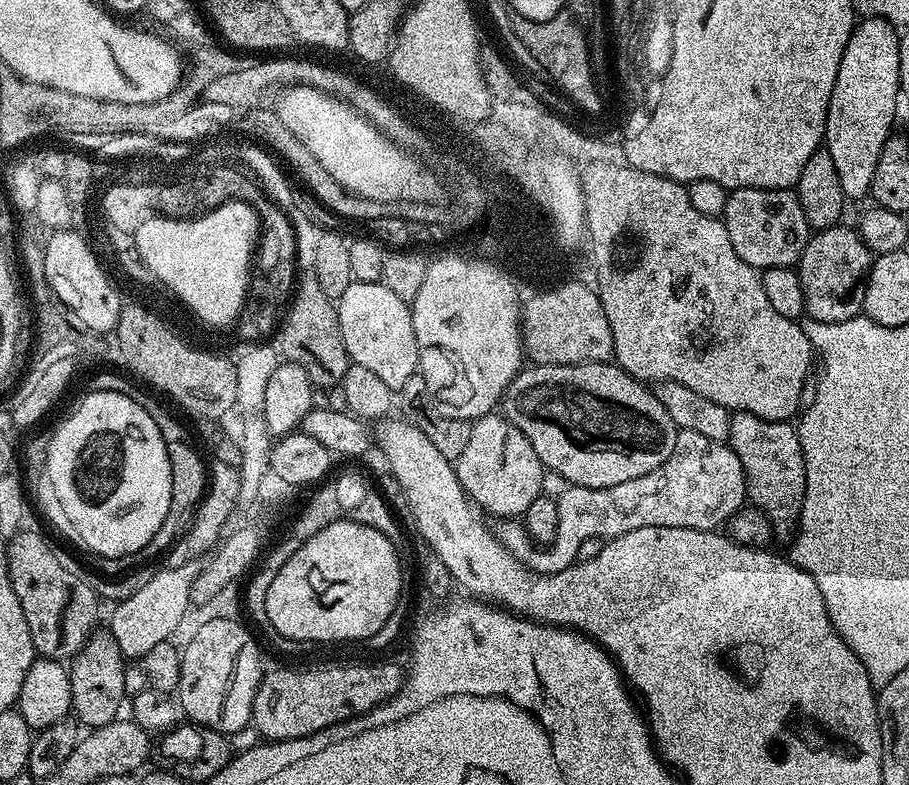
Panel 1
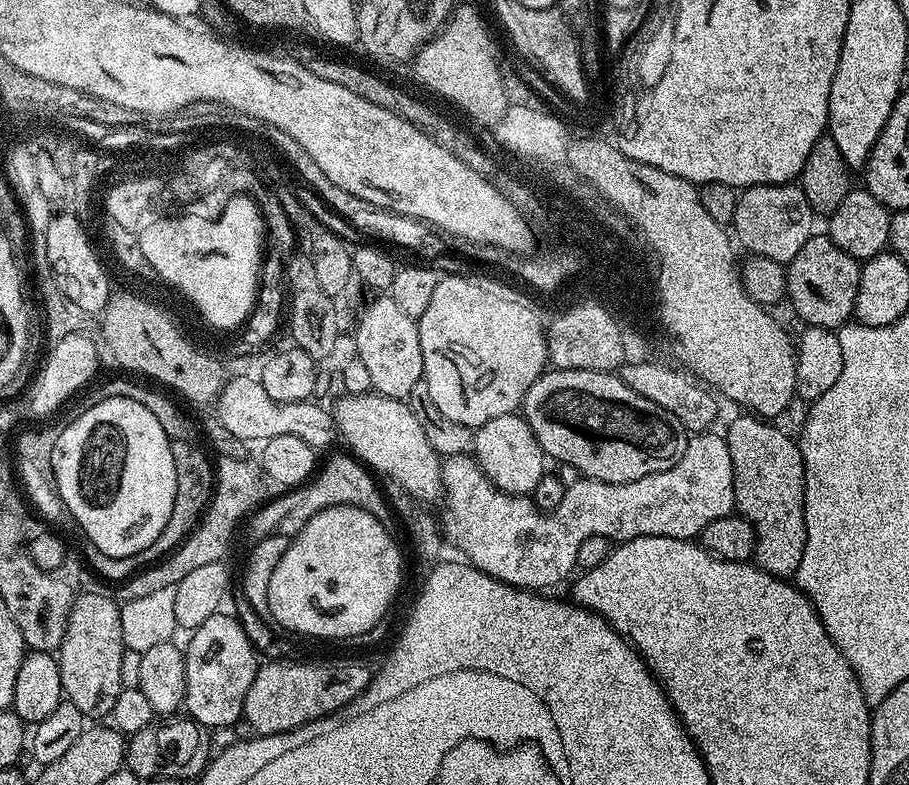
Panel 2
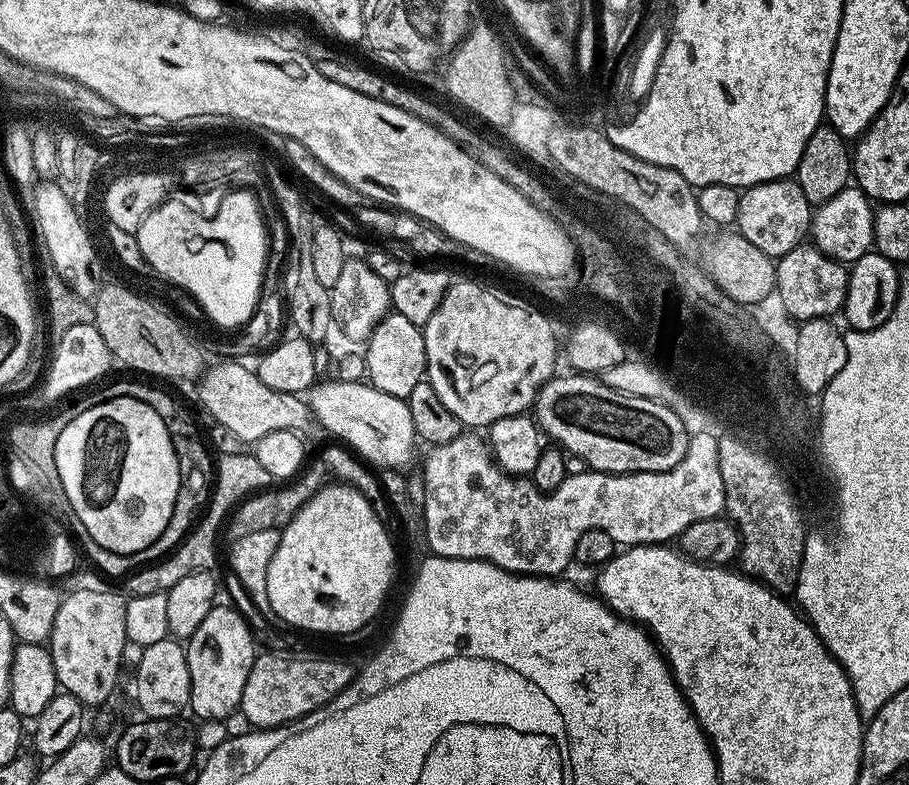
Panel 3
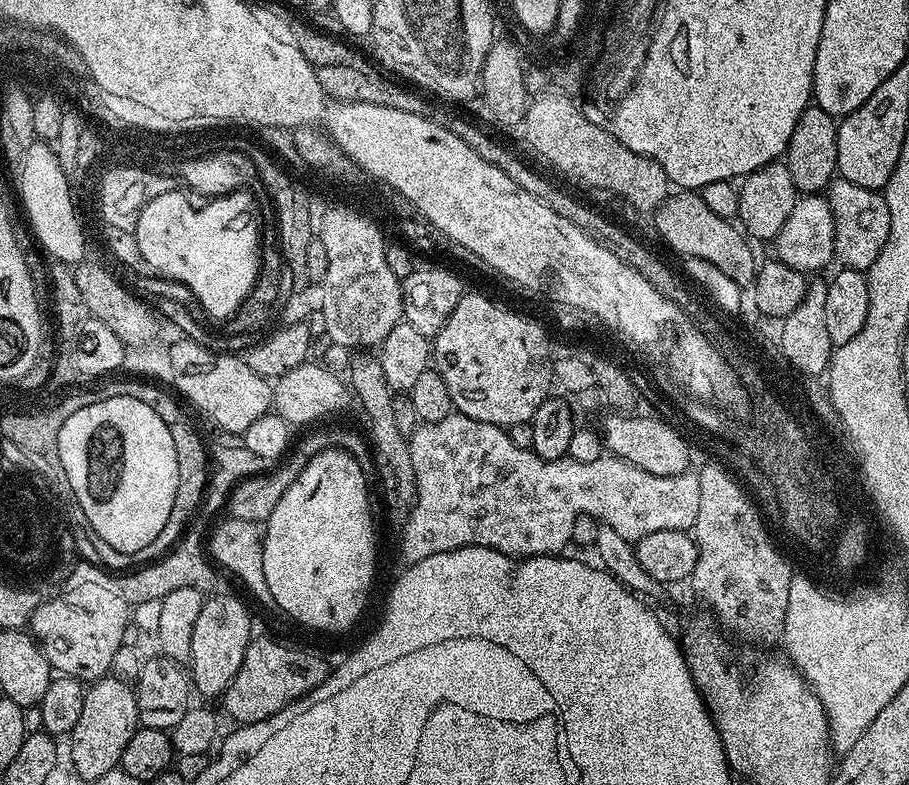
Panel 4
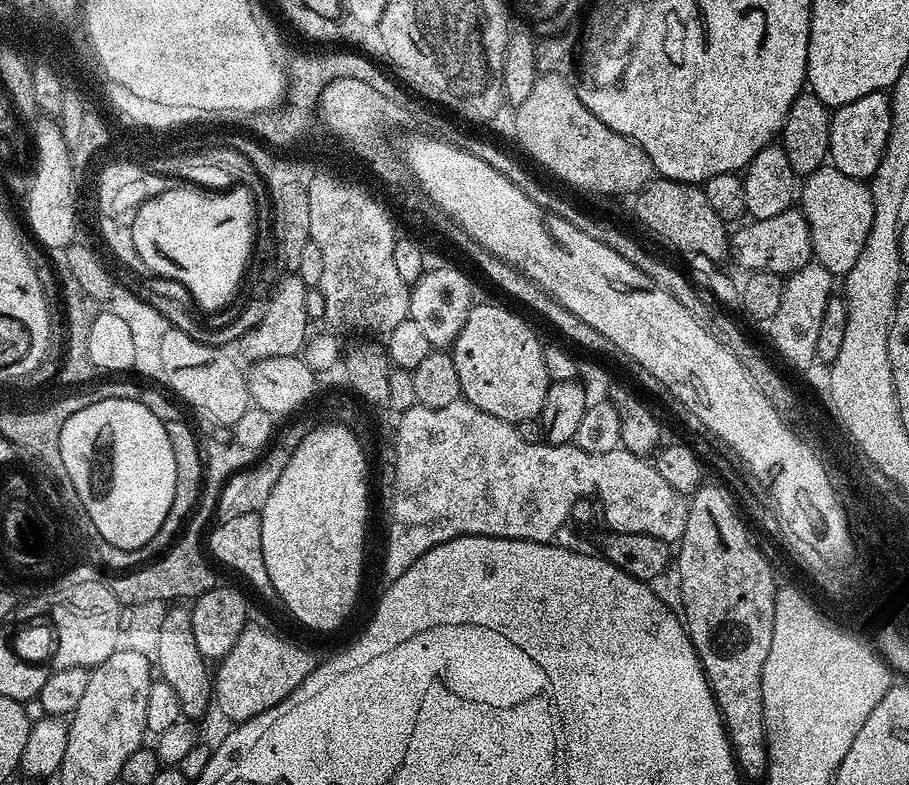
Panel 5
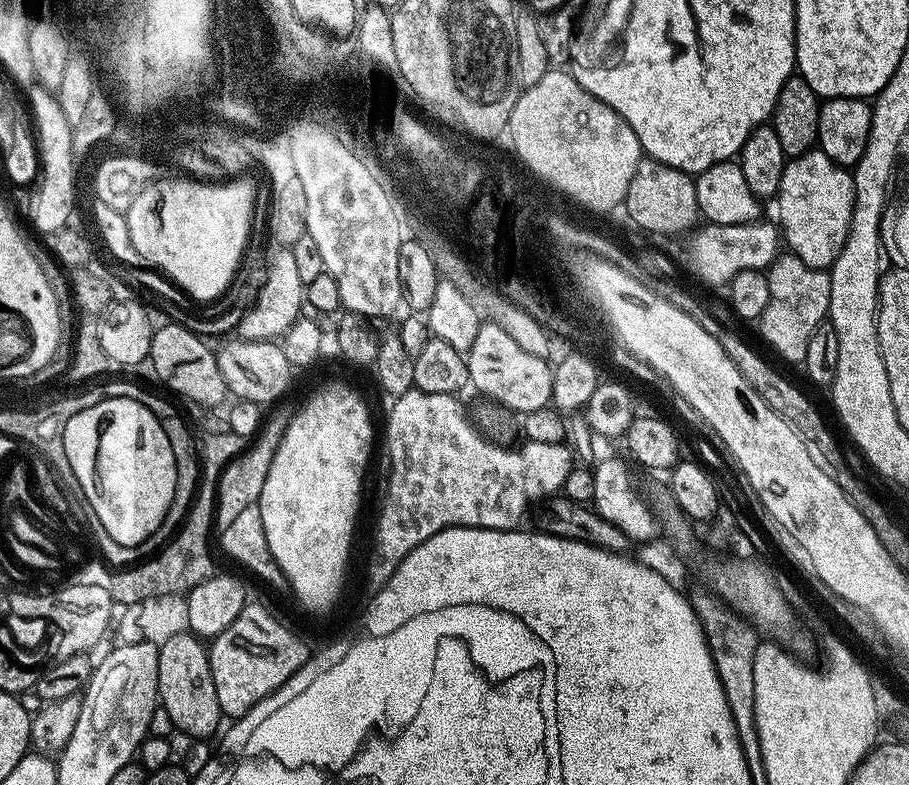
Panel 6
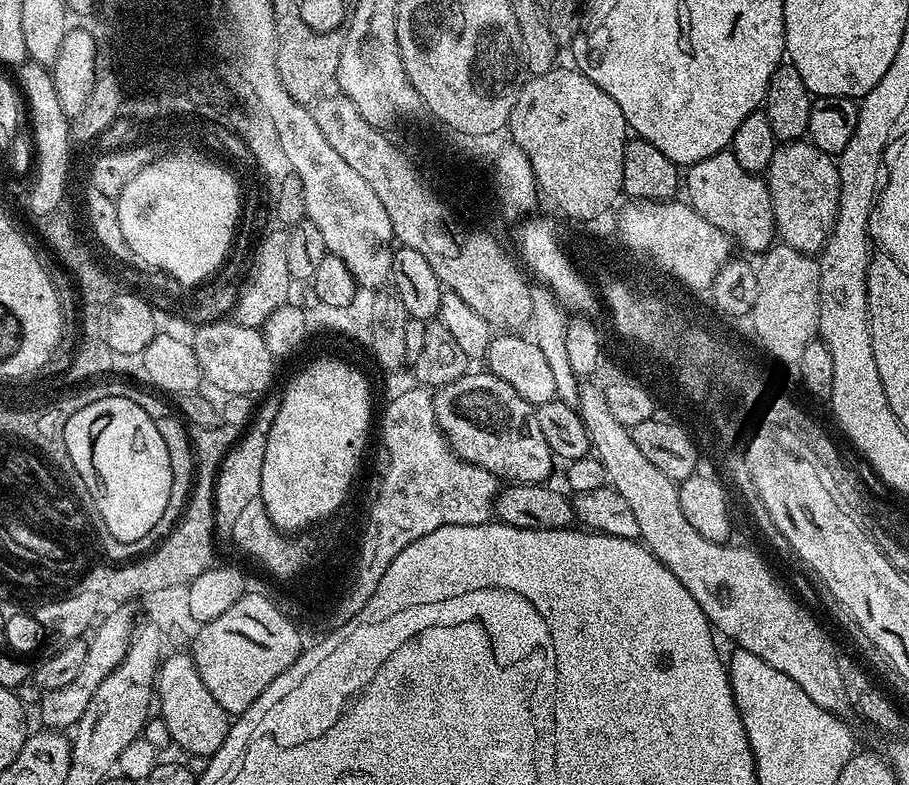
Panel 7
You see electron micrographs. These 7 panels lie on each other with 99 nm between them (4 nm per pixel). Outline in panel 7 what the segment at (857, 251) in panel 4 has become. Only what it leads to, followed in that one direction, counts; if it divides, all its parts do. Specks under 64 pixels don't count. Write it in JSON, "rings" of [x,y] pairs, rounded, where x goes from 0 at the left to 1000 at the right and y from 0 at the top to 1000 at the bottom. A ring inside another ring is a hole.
{"rings":[[[888,177],[857,185],[843,220],[845,246],[849,248],[849,266],[854,274],[854,299],[879,321],[898,324],[913,303],[924,266],[924,215],[914,197],[900,191]]]}

